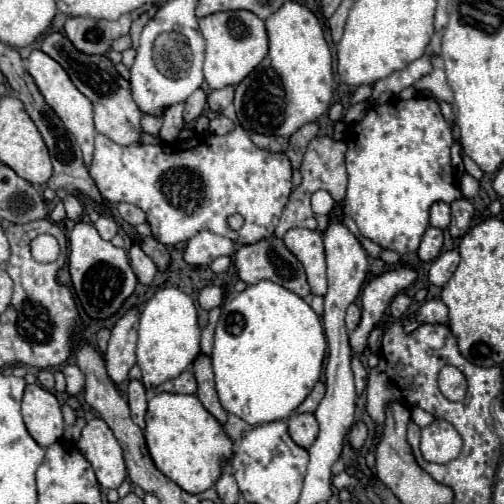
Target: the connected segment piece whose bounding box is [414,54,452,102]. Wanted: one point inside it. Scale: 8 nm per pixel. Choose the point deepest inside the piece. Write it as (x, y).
(436, 82)

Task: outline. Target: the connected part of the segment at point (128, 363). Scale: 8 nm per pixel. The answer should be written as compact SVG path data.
M130 310L112 328L112 336L108 340L104 362L106 362L108 376L114 384L124 382L128 376L128 370L136 364L136 356L134 356L136 324L138 324L138 312Z

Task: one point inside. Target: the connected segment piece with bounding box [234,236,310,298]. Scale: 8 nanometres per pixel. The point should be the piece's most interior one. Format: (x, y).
(269, 259)

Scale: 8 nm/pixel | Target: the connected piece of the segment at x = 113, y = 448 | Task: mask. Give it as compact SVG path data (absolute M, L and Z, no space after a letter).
M102 418L90 420L82 428L78 450L92 464L96 478L104 490L118 488L126 478L122 448Z

